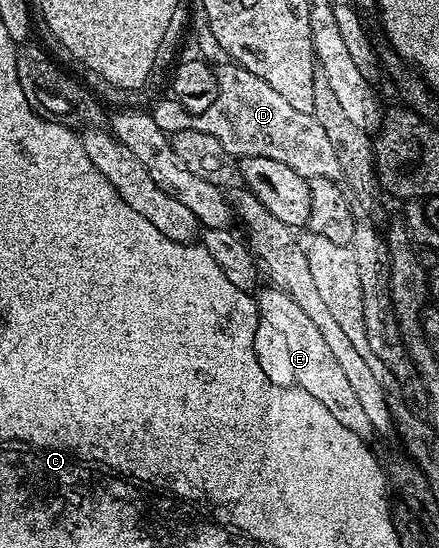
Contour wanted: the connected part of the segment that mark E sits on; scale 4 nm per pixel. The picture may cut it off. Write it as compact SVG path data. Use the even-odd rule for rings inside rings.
M272 285L262 286L256 294L257 329L253 349L264 375L276 386L287 386L307 391L323 404L343 427L361 430L361 433L373 433L375 427L369 422L371 413L359 404L351 383L343 372L343 367L335 360L319 328L314 325L301 305L287 292Z

